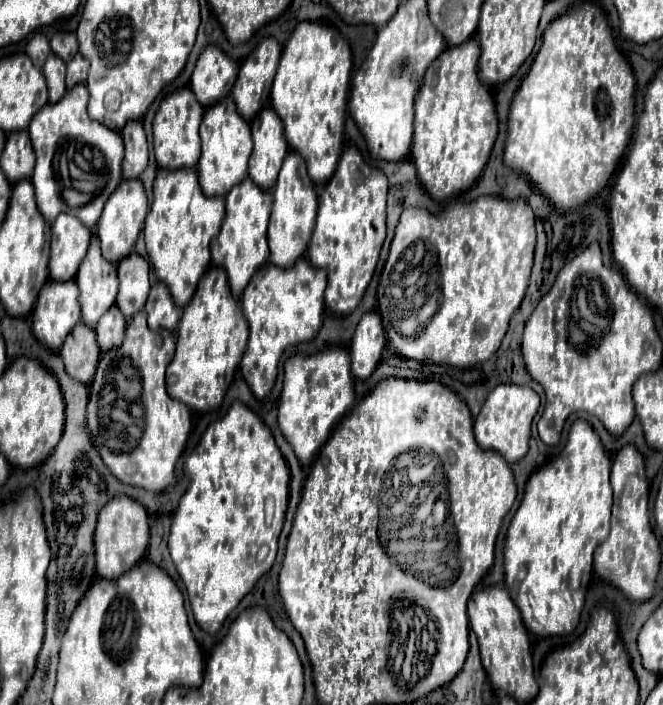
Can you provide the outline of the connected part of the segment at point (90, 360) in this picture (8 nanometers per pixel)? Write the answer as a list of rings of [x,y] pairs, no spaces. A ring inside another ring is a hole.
[[[78,325],[70,337],[66,337],[66,345],[60,349],[60,357],[64,361],[66,373],[76,379],[82,385],[92,383],[98,359],[100,359],[100,347],[96,343],[96,331],[88,325]]]

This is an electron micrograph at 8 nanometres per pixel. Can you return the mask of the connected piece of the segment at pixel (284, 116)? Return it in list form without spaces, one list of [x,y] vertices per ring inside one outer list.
[[[312,21],[298,23],[282,51],[270,93],[270,105],[284,125],[284,137],[290,149],[302,155],[308,175],[316,185],[330,181],[342,153],[350,73],[350,47],[336,29]]]

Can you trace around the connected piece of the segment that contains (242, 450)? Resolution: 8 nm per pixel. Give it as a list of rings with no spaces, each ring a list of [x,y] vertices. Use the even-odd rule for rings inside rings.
[[[236,401],[220,421],[206,429],[200,445],[188,457],[184,473],[190,487],[172,517],[168,549],[188,589],[198,627],[206,633],[216,633],[274,563],[288,507],[290,471],[270,429],[253,411]],[[246,419],[250,421],[248,427],[244,427]],[[268,499],[274,501],[270,521],[266,519]],[[262,545],[270,547],[270,559],[258,563],[256,555]]]

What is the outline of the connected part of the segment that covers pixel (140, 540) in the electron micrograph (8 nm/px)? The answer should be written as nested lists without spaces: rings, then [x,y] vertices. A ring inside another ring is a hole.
[[[126,495],[110,499],[98,515],[98,527],[94,533],[98,575],[108,581],[118,579],[122,573],[130,571],[144,557],[146,547],[148,547],[148,513],[146,513],[146,509],[138,501],[134,501]]]

